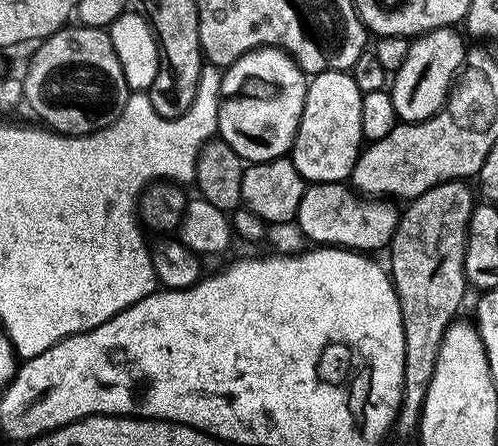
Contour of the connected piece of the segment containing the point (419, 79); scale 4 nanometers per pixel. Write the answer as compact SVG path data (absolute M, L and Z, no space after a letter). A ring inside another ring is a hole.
M444 26L440 30L427 30L425 34L413 37L408 43L408 51L400 67L394 71L390 78L390 93L394 100L394 112L401 123L425 122L442 109L445 109L448 95L454 85L454 79L459 75L465 65L464 38L459 29Z

